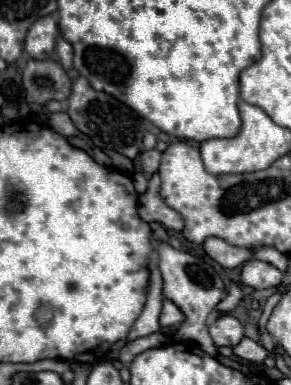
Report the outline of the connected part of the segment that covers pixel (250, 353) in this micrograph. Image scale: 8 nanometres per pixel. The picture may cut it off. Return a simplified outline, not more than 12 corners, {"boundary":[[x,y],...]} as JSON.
{"boundary":[[244,340],[234,348],[242,360],[262,364],[268,350],[262,344]]}

